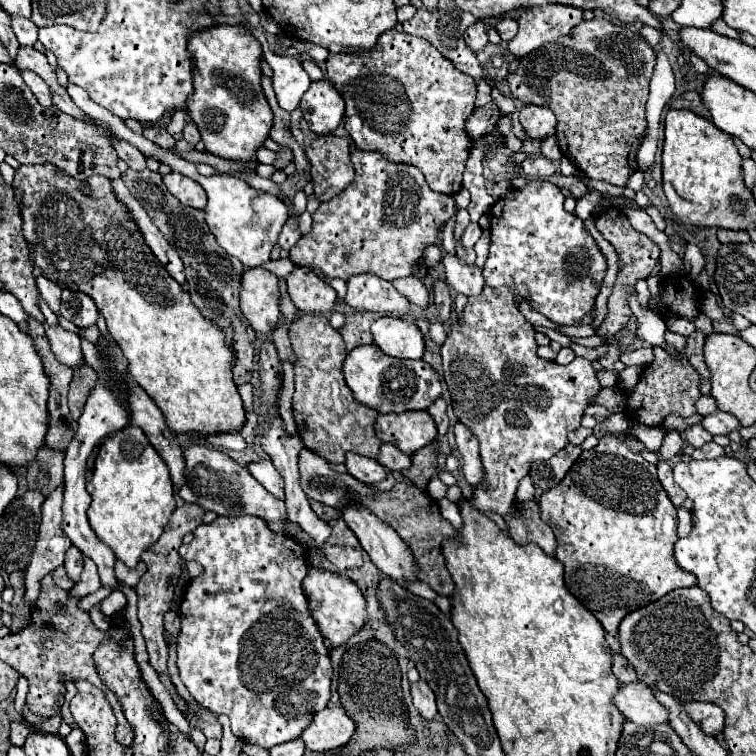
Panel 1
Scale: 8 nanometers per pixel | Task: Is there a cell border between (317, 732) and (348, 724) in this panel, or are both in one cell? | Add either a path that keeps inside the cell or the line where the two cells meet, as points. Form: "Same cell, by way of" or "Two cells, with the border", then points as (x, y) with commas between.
Same cell, by way of (332, 723)

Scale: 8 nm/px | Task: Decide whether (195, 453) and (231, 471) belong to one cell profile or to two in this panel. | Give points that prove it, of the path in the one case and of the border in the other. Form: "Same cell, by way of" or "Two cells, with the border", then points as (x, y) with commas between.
Same cell, by way of (207, 453)

